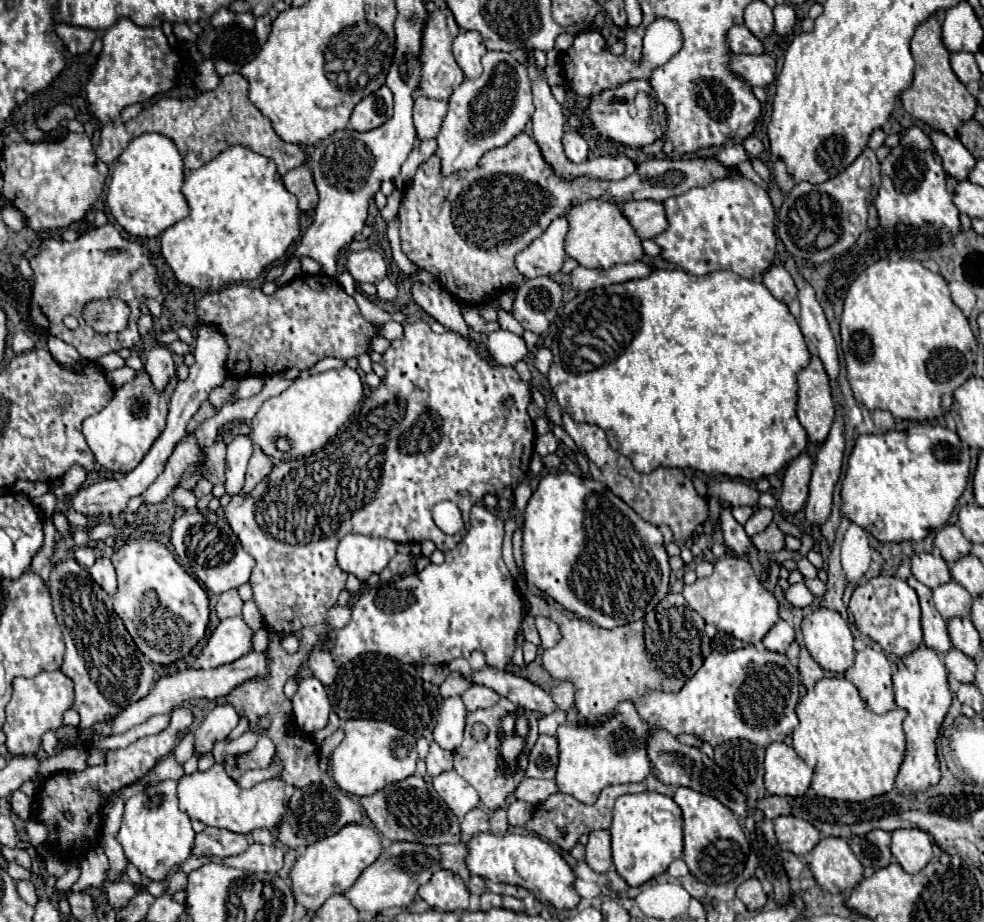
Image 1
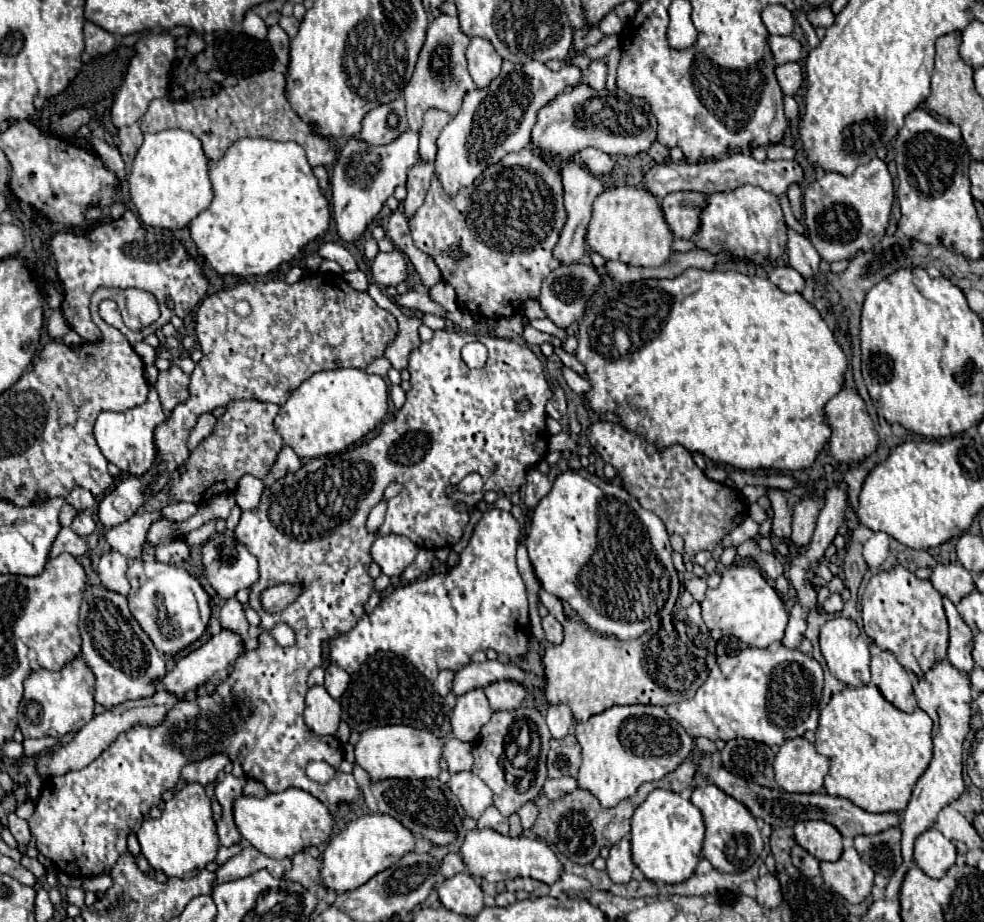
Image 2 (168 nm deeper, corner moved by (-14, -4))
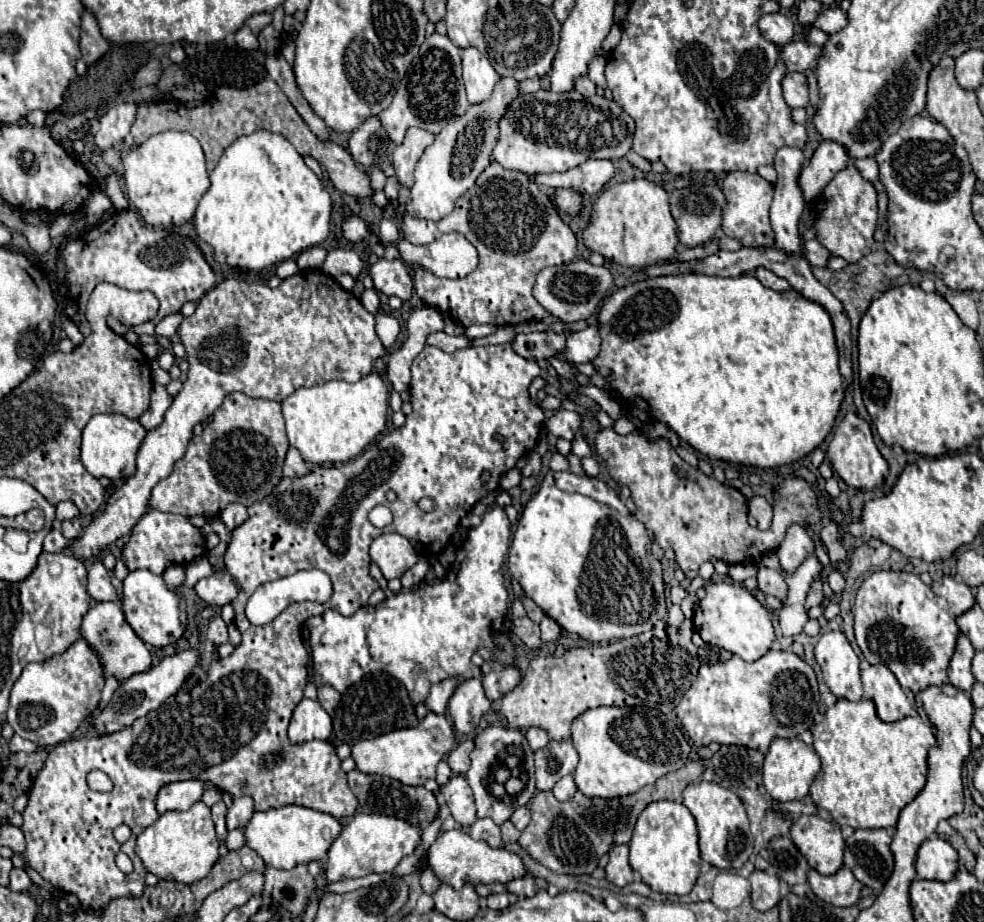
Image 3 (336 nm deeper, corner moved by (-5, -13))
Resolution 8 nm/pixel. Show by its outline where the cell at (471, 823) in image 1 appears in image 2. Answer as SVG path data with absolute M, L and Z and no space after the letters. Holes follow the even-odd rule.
M490 806L480 818L478 818L478 828L492 828L500 834L508 834L508 818L502 816L494 806Z

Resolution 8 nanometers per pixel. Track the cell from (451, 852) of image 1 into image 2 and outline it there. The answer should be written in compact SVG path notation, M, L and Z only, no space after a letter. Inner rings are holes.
M446 854L444 860L442 860L442 866L440 866L440 874L442 878L452 878L454 874L458 872L464 872L464 862L462 862L462 856L460 854Z

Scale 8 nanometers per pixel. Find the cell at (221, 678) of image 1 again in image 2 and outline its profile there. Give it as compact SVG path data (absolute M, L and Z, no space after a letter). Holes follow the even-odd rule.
M158 690L154 696L112 706L104 714L94 716L80 732L76 732L74 740L68 746L58 748L58 752L52 756L38 756L36 758L38 774L40 776L60 776L60 774L66 774L70 770L82 770L92 760L96 760L98 754L102 750L106 750L106 746L110 746L110 742L114 742L114 738L120 732L126 732L126 730L130 730L130 726L136 726L136 724L154 726L154 722L162 722L162 714L166 714L166 710L170 710L170 706L174 706L174 702L176 702L176 698L172 694L166 694L166 690Z

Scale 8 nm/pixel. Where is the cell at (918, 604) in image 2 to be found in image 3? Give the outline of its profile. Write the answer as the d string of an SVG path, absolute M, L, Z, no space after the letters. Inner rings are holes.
M875 571L859 587L855 597L855 637L869 663L881 663L893 671L903 689L919 693L929 685L947 681L947 665L955 649L959 627L947 613L947 603L917 575Z

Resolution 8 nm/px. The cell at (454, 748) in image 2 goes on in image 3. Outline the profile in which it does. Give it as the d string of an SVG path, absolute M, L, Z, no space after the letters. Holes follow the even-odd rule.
M463 741L459 743L449 755L447 755L447 765L451 767L451 771L455 775L465 775L465 771L469 769L469 753L473 749L473 741Z

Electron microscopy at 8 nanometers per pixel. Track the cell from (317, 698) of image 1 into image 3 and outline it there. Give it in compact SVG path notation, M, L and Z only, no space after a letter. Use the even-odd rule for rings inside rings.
M301 699L301 703L293 711L289 725L291 743L329 739L329 735L331 735L331 717L327 715L327 711L313 699Z

